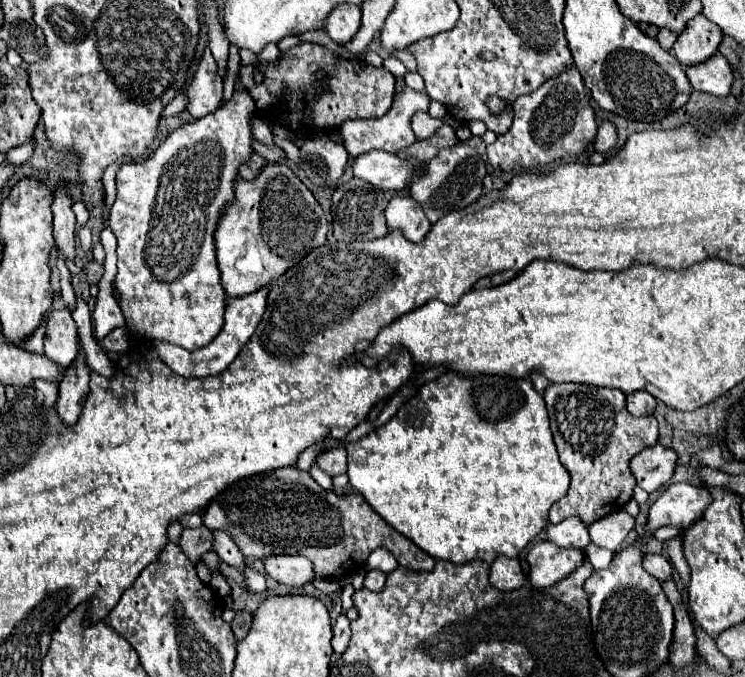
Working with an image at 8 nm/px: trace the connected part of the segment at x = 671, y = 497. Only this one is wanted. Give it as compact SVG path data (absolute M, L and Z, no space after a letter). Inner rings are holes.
M673 483L651 505L647 531L653 535L655 529L663 525L679 525L687 529L703 515L703 509L709 505L709 501L711 501L711 493L707 487Z

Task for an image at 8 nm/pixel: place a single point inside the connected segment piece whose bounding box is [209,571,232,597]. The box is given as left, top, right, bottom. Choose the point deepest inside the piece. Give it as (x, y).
(219, 584)

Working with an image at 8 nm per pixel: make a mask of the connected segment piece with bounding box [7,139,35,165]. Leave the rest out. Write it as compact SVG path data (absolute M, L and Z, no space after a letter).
M31 139L29 143L23 143L21 147L11 149L11 151L7 153L7 159L9 159L11 163L17 163L17 165L19 165L19 163L25 163L25 161L31 159L33 149L35 149L35 139Z

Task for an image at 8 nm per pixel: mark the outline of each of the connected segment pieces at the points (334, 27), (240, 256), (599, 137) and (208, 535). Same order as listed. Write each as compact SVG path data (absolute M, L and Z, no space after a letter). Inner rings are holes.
M341 5L335 7L329 13L329 19L325 19L323 31L335 41L335 43L347 43L353 39L357 29L361 27L361 11L353 5Z
M267 163L265 171L251 181L235 179L233 193L233 205L225 207L215 231L217 267L227 295L249 295L269 285L289 267L297 265L311 249L325 245L325 213L285 163Z
M609 121L601 123L599 129L597 129L597 135L595 135L595 143L593 143L593 145L595 145L595 151L599 151L599 153L607 153L607 151L615 145L615 141L617 141L615 125L609 123Z
M201 525L197 529L189 529L187 527L187 529L183 529L183 535L181 535L179 545L185 551L185 555L191 561L197 563L203 553L213 551L213 531L207 529L205 525Z

